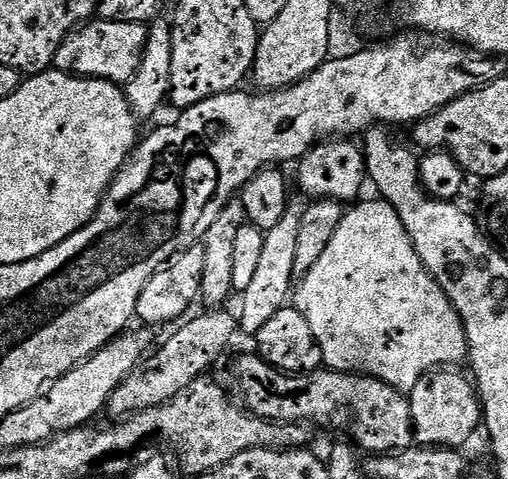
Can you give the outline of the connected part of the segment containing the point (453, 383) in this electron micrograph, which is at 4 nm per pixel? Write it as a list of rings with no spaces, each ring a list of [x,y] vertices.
[[[441,368],[422,376],[410,392],[412,433],[418,446],[451,446],[464,448],[475,430],[482,426],[480,401],[471,377],[460,375],[456,368]]]

